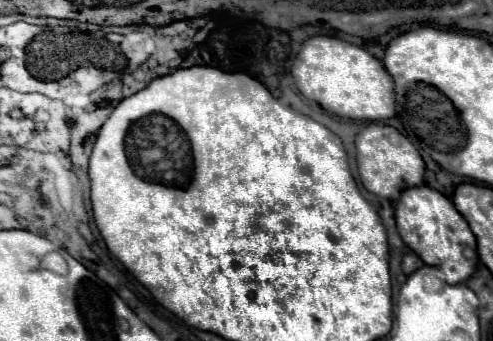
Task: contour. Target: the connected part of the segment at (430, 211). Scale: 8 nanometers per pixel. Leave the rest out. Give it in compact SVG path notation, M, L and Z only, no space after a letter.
M419 185L403 191L395 207L395 219L401 239L411 247L427 265L439 267L447 283L463 283L477 267L477 243L475 235L467 227L467 221L459 215L455 205L439 191Z

